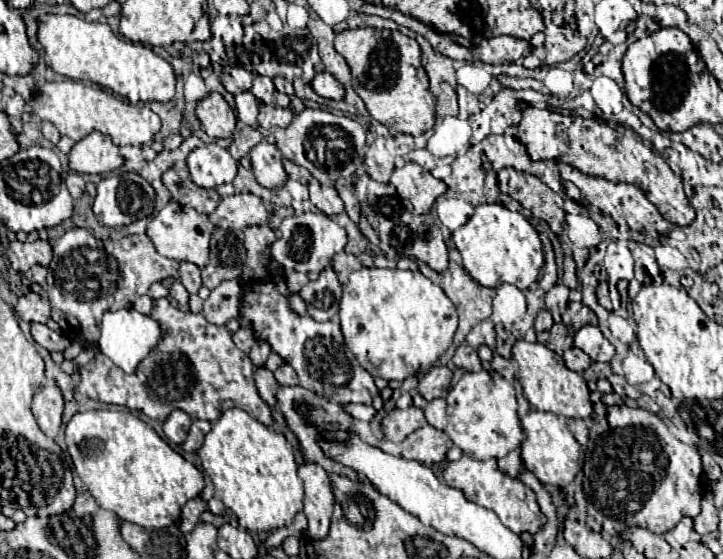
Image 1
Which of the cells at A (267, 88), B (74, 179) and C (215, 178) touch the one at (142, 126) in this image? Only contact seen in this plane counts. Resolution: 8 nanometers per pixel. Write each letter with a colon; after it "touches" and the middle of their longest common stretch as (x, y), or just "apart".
A: apart
B: apart
C: apart

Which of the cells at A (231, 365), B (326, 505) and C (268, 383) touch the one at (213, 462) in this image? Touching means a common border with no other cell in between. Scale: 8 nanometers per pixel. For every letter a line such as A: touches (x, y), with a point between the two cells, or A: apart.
A: touches (246, 413)
B: touches (303, 487)
C: apart

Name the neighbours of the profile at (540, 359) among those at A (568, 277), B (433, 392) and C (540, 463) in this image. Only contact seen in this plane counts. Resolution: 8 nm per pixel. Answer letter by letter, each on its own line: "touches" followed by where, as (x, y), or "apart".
A: apart
B: apart
C: touches (555, 414)

